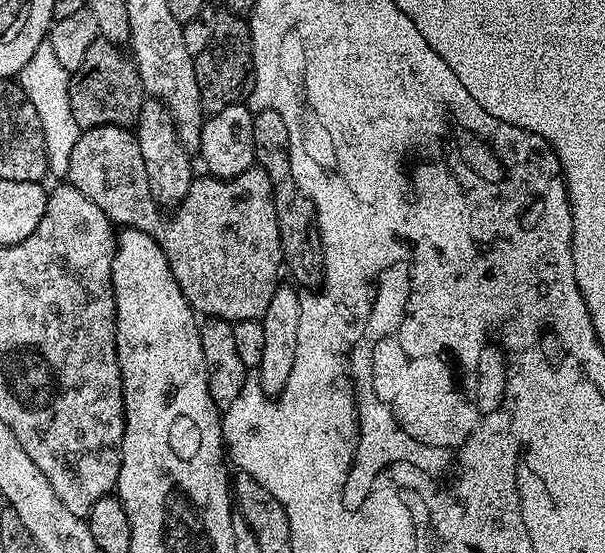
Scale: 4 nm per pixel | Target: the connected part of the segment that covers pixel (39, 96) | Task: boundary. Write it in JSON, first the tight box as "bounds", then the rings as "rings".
{"bounds":[18,40,80,175],"rings":[[[45,40],[38,44],[34,56],[26,60],[26,64],[21,68],[18,75],[20,87],[26,92],[30,104],[34,104],[34,112],[38,112],[38,120],[44,129],[44,143],[48,153],[48,168],[54,175],[67,175],[70,152],[74,149],[74,144],[78,144],[80,129],[78,124],[74,124],[74,116],[70,112],[70,88],[68,79],[70,71],[62,68],[54,48]]]}

